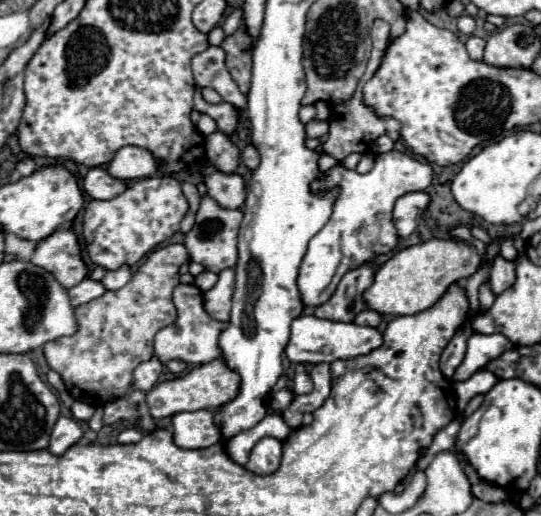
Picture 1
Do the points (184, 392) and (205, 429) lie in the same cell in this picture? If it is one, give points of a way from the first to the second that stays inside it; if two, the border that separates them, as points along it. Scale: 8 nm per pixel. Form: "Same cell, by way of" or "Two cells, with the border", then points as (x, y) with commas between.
Two cells, with the border (168, 421), (170, 417), (173, 417), (175, 414), (178, 414), (179, 412), (195, 411), (202, 409), (214, 411)

